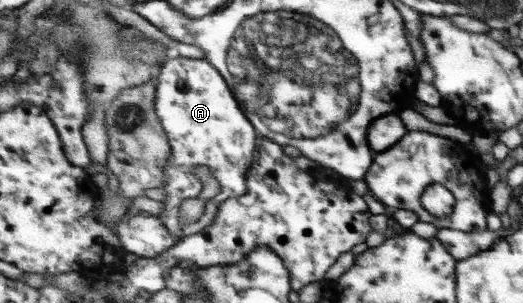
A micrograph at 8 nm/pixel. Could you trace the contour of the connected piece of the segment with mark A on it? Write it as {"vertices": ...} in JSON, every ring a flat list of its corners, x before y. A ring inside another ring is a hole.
{"vertices":[[180,56,167,59,156,79,156,113,168,133,173,153,172,160,166,164,167,183,161,187,165,190,165,201,159,218,181,242,183,238,199,234,215,222,221,204,247,194,247,172,251,170,256,158,259,134,233,89,207,59],[195,166,207,166,210,169,220,192,205,202,205,214,197,224,183,224,177,210,183,201,199,198,203,192,201,180,194,176]]}

